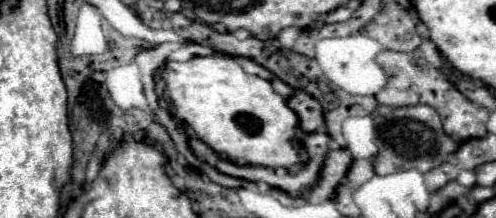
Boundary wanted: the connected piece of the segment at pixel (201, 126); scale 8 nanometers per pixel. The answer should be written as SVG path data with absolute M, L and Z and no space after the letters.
M229 55L193 57L191 61L167 61L161 71L167 83L167 95L173 105L173 115L195 129L197 137L227 155L229 161L243 159L249 165L269 169L291 169L301 163L301 147L295 141L299 117L287 101L273 91L267 79L247 75L243 67Z

